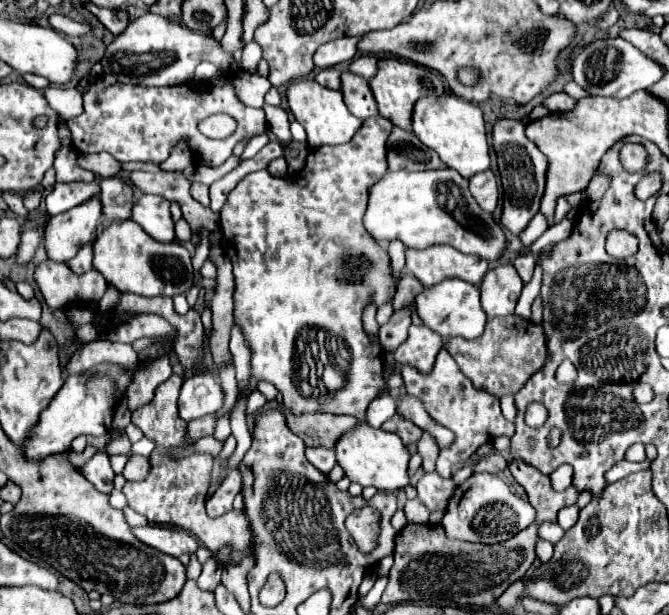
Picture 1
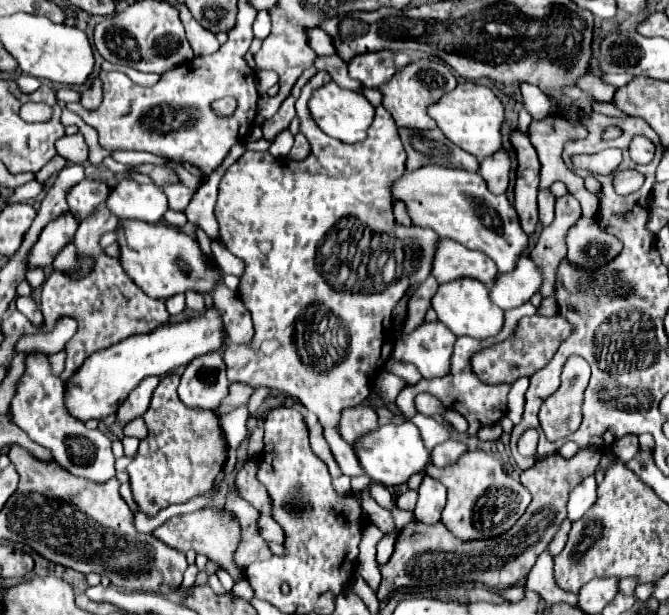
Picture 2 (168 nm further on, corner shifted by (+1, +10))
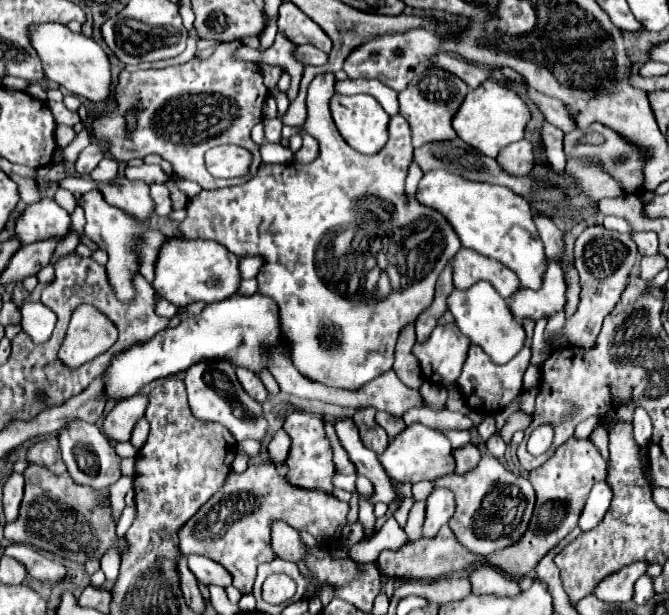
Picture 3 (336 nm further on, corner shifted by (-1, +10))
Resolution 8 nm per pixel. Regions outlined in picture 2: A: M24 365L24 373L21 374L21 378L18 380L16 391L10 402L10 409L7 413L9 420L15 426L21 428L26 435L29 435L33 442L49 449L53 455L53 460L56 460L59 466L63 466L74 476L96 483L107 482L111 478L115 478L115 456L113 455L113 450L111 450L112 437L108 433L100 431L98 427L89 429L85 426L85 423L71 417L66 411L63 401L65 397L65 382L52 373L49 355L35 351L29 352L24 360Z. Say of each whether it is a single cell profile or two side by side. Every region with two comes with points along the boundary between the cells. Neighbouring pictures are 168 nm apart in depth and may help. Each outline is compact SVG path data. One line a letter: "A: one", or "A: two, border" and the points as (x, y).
A: one

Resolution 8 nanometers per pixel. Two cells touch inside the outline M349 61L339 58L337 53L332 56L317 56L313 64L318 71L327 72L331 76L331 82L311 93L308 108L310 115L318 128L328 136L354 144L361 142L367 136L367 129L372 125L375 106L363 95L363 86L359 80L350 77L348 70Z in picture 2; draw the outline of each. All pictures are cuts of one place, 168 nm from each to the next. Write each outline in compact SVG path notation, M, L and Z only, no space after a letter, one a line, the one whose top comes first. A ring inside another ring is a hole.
M334 53L332 56L317 56L313 65L318 71L330 74L331 80L334 80L340 88L363 93L360 81L350 77L348 63L349 61L339 58L337 53Z
M334 80L313 90L308 102L310 115L318 128L328 136L354 144L367 136L367 129L372 125L375 106L364 97L363 93L340 88Z

